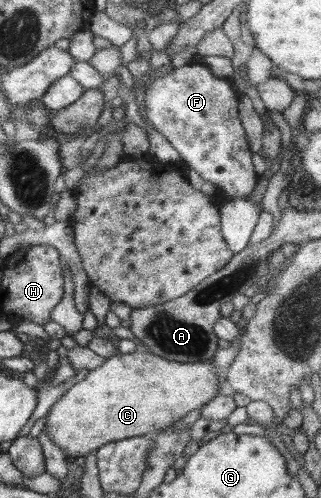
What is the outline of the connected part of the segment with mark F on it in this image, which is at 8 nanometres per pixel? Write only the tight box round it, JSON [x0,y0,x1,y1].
[146,63,259,200]

